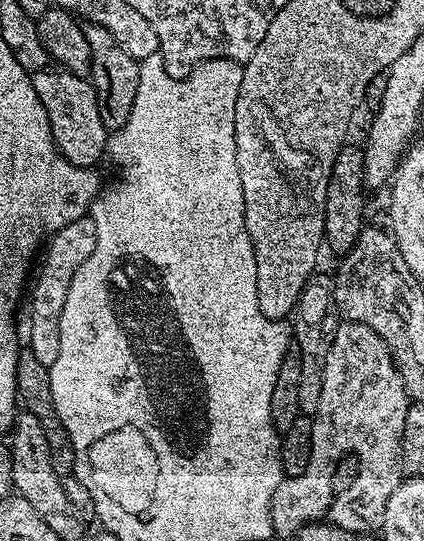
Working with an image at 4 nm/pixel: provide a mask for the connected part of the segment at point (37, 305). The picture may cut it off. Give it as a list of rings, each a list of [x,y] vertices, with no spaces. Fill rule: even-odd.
[[[85,217],[78,221],[70,221],[70,225],[62,225],[46,243],[43,252],[44,265],[40,269],[40,276],[36,284],[31,284],[32,300],[28,303],[28,343],[27,350],[42,361],[42,365],[52,367],[58,357],[58,349],[62,346],[62,333],[60,322],[62,321],[62,309],[66,306],[66,293],[70,293],[70,281],[90,253],[94,253],[94,241],[98,241],[98,229],[94,229],[94,221],[91,217]],[[48,247],[48,252],[47,251]]]

